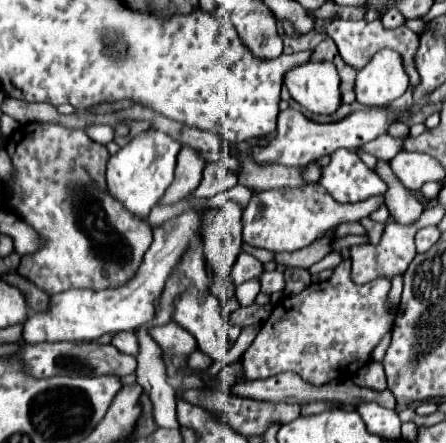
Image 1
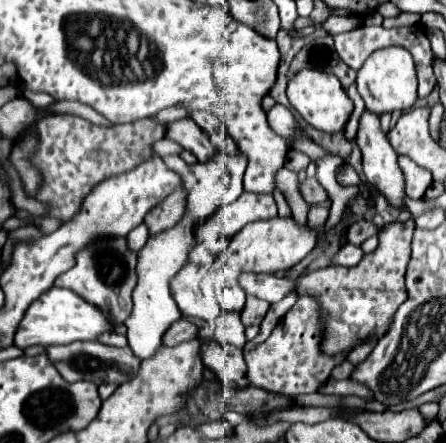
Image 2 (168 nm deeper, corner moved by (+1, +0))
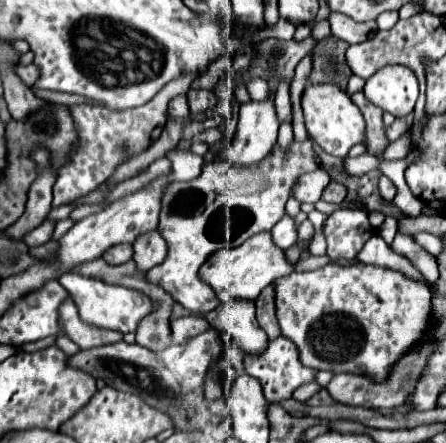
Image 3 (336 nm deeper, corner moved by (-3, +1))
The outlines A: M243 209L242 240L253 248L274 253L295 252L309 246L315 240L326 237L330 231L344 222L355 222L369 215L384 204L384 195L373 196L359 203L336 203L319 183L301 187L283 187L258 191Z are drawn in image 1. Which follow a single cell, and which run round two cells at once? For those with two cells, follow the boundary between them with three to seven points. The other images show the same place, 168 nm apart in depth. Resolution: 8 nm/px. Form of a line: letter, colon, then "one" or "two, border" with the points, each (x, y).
A: one

